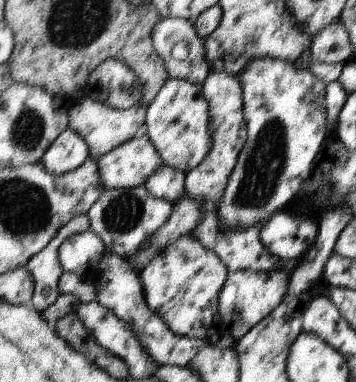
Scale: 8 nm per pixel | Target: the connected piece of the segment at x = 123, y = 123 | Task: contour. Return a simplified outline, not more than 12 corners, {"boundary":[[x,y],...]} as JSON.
{"boundary":[[80,95],[69,128],[99,157],[130,141],[147,106],[127,110]]}

